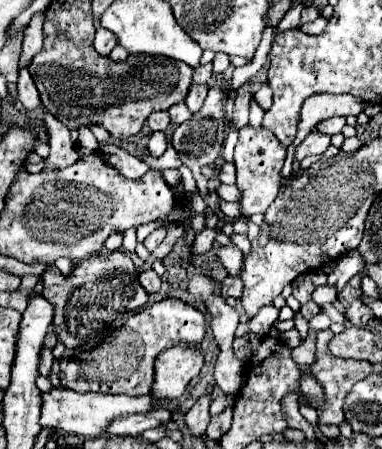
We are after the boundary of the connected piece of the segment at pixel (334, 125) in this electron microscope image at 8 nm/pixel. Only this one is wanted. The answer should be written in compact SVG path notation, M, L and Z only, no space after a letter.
M335 116L335 118L327 118L327 120L319 122L319 124L317 124L317 130L319 130L319 132L323 132L323 134L333 136L333 134L339 134L343 126L345 126L345 118Z

